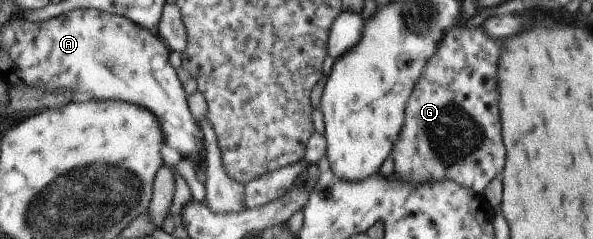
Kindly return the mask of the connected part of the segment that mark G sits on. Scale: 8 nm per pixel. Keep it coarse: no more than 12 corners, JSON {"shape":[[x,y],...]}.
{"shape":[[481,27],[447,32],[411,95],[395,175],[481,193],[501,172]]}

